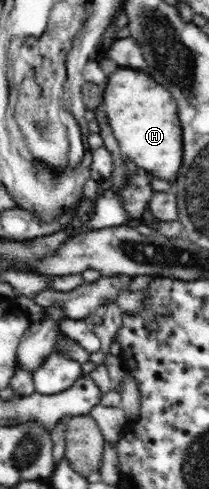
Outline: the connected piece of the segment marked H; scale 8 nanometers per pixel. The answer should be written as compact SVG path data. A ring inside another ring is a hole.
M118 66L107 79L103 91L103 104L108 123L118 140L124 157L131 159L152 177L173 182L177 178L183 160L183 139L181 121L177 114L177 103L165 86L156 82L146 71Z

